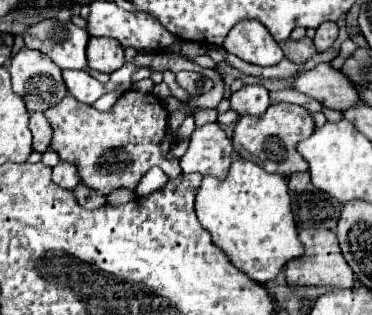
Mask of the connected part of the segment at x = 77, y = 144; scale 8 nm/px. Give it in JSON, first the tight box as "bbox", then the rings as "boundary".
{"bbox":[45,89,181,195],"boundary":[[[135,89],[125,91],[107,113],[67,95],[55,107],[49,107],[45,117],[53,127],[53,151],[57,151],[61,161],[69,161],[79,169],[81,181],[87,187],[103,191],[105,195],[121,187],[135,189],[151,167],[161,167],[169,179],[181,175],[179,161],[173,155],[161,155],[159,151],[169,113],[153,93],[139,93]]]}

